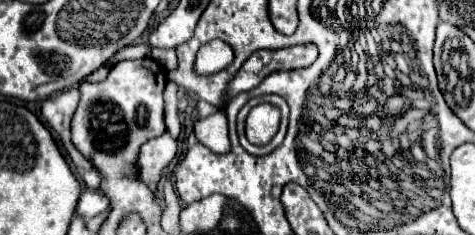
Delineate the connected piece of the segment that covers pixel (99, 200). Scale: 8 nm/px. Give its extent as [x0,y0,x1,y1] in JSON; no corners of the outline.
[75,190,107,218]

